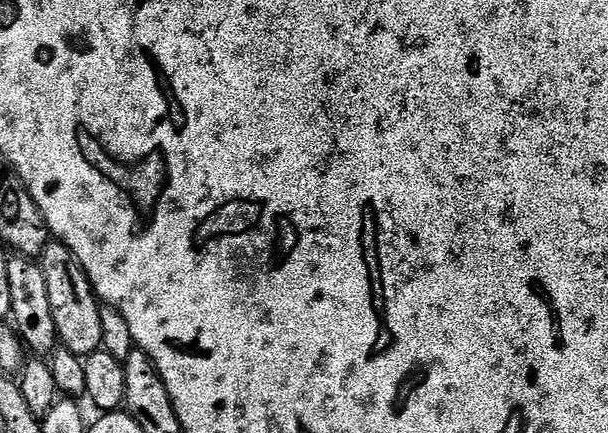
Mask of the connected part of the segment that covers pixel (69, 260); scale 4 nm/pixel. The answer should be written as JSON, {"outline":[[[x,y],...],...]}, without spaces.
{"outline":[[[57,241],[47,242],[46,250],[40,256],[40,262],[44,282],[48,288],[48,302],[52,305],[52,321],[56,323],[59,344],[83,357],[102,350],[100,300],[95,295],[84,269],[68,249],[68,245]]]}

